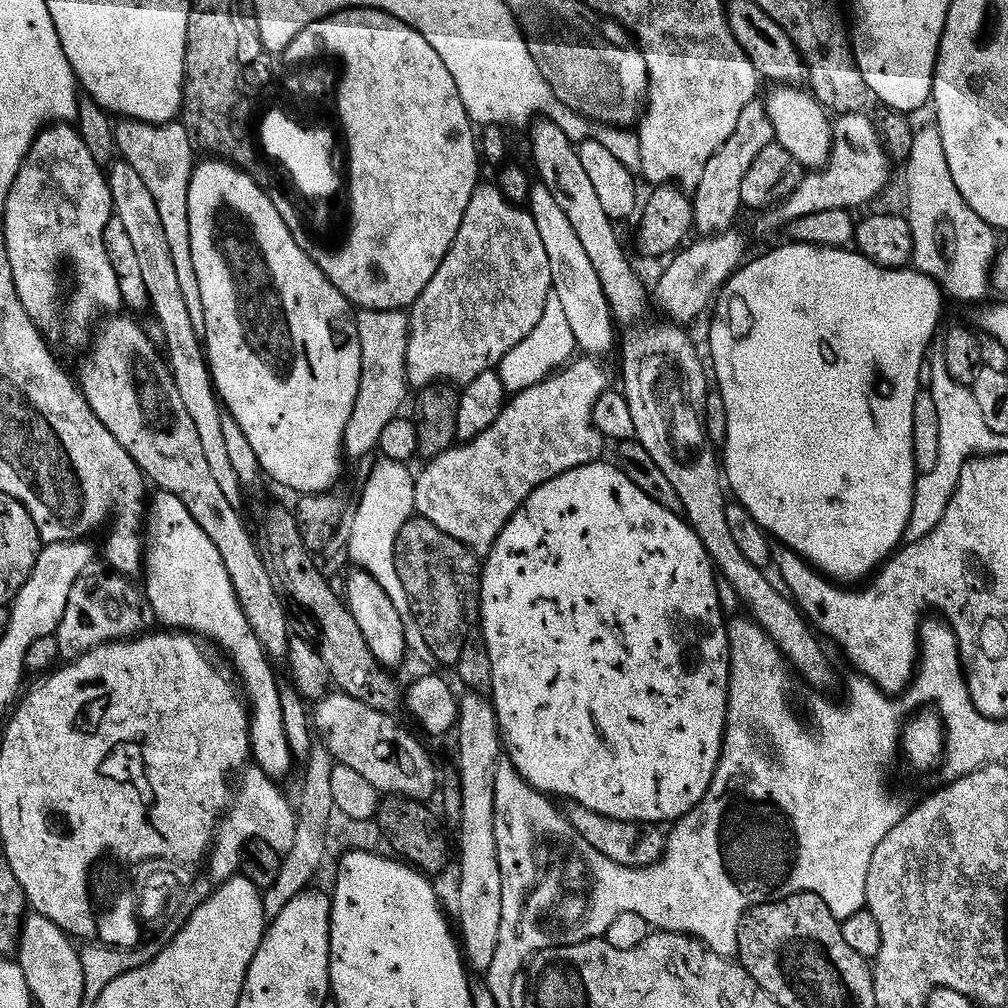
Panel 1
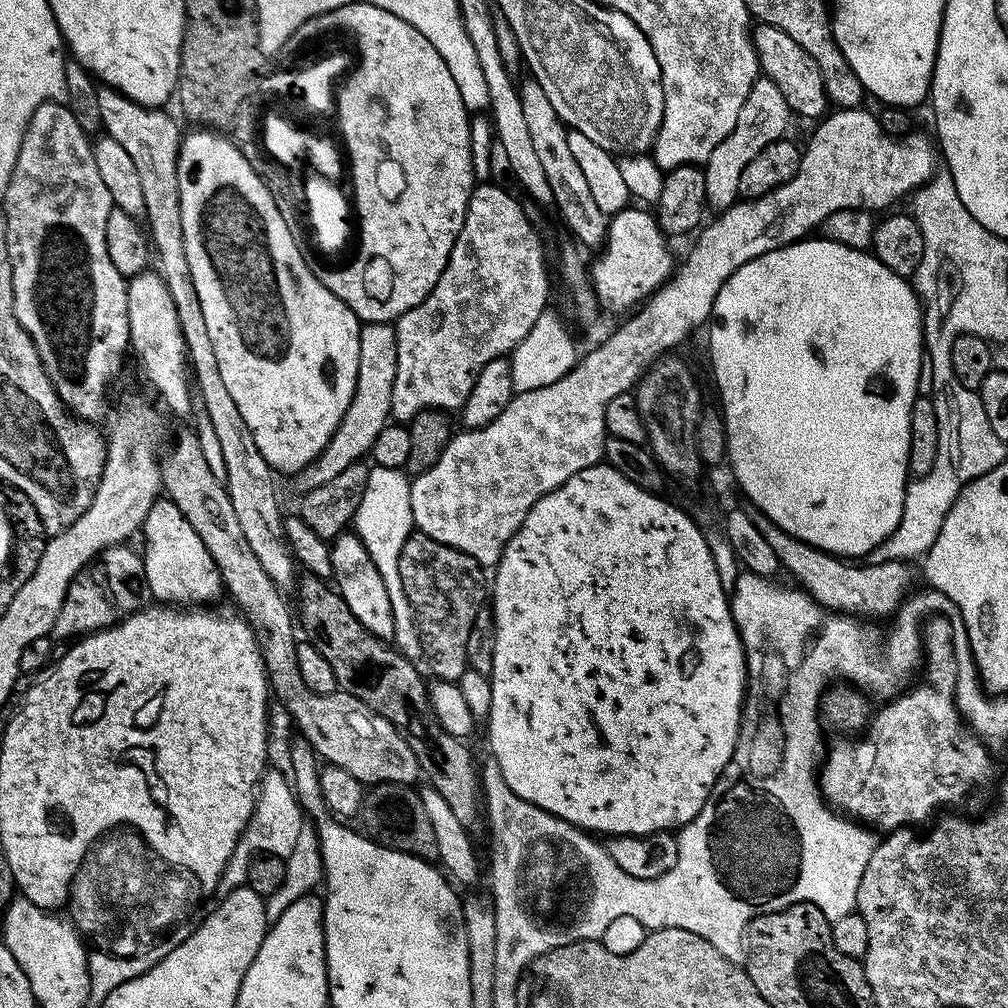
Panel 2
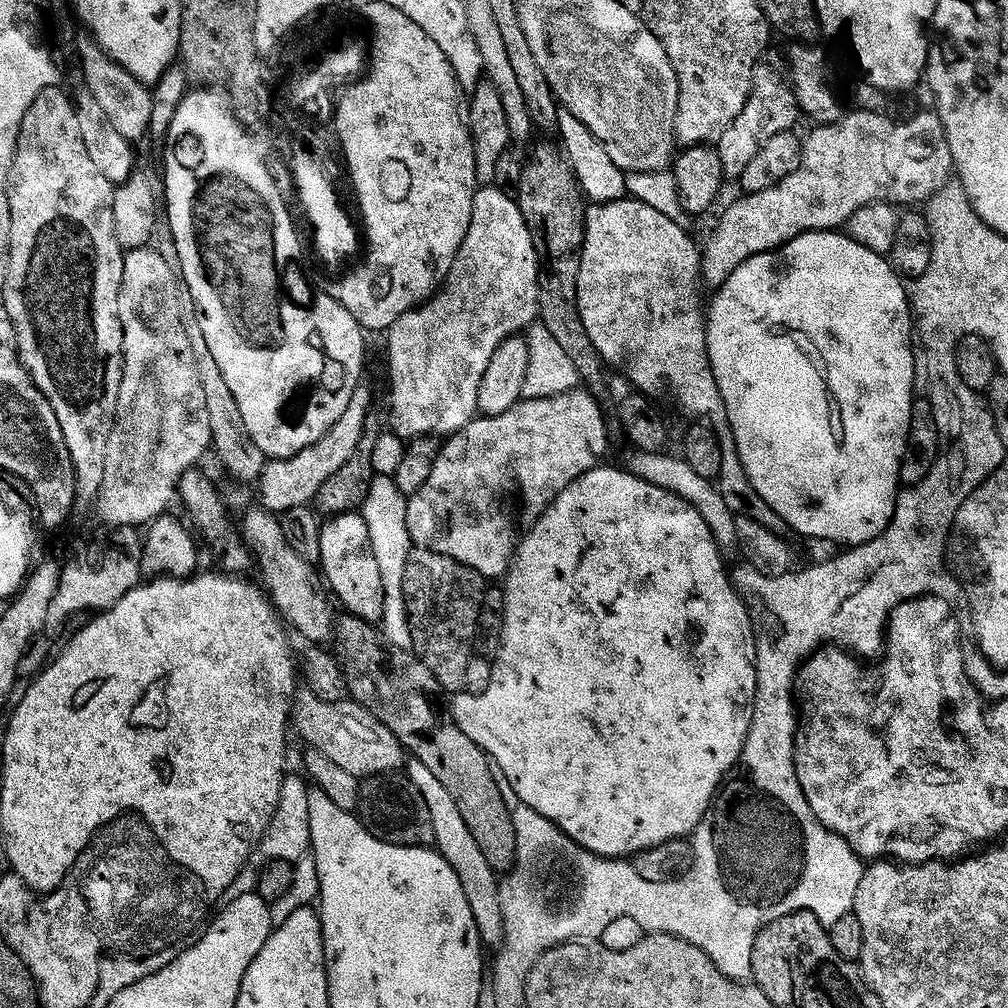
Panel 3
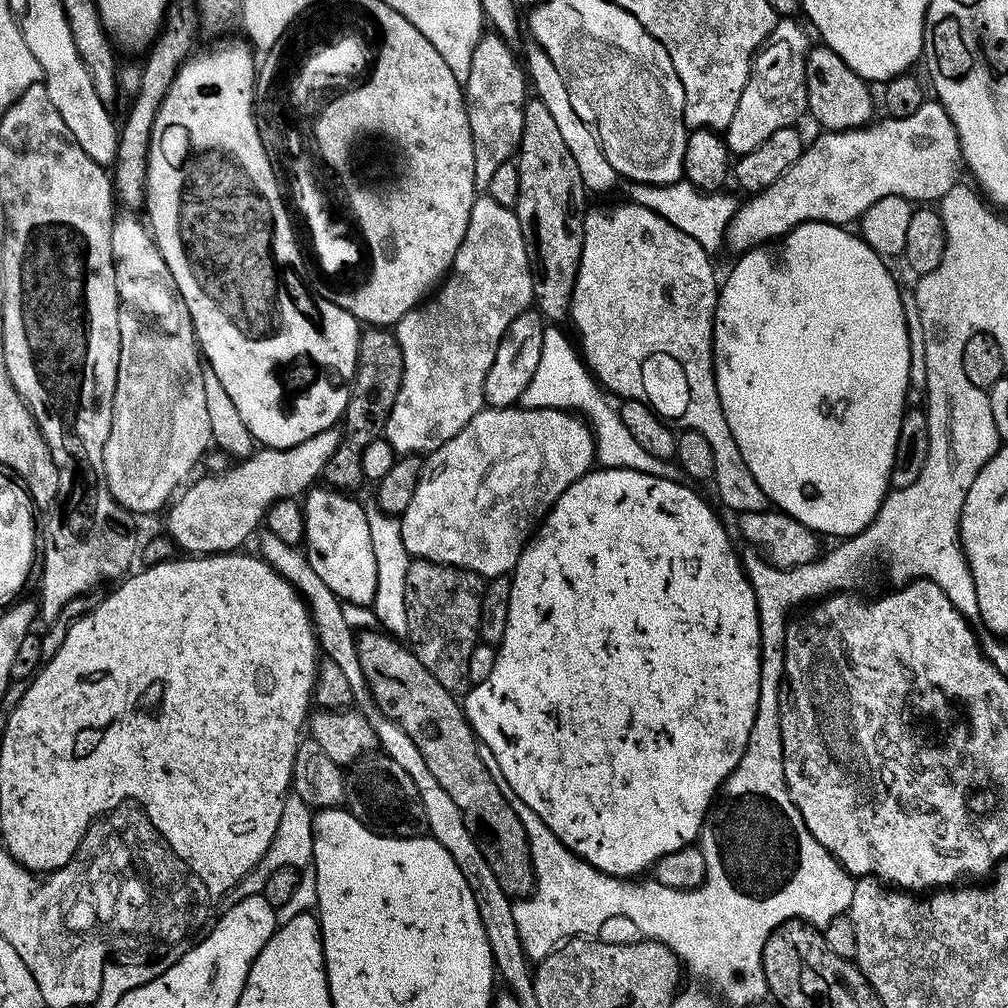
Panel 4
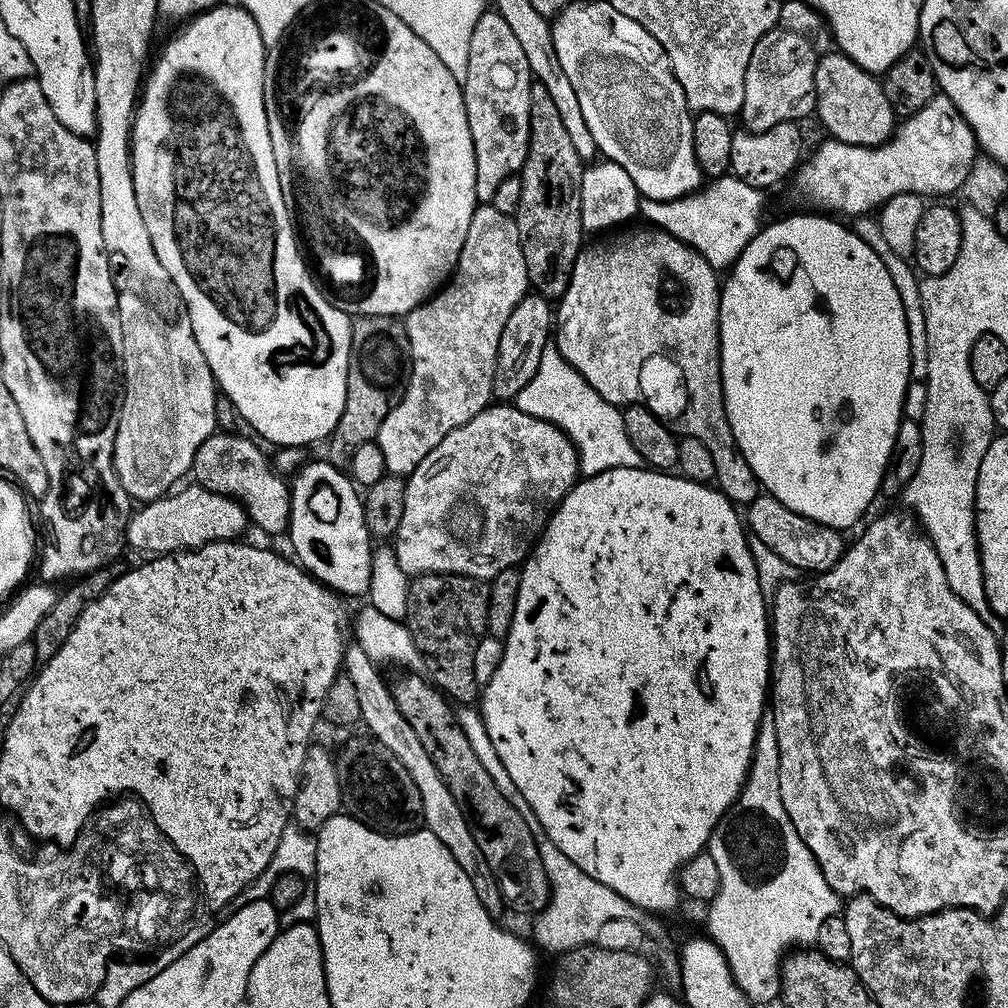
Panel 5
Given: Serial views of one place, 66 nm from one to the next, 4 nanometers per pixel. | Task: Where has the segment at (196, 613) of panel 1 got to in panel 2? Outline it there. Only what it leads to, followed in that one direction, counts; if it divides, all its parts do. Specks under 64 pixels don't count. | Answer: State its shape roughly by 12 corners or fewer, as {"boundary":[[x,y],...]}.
{"boundary":[[167,498],[142,525],[144,582],[164,606],[208,606],[220,575]]}

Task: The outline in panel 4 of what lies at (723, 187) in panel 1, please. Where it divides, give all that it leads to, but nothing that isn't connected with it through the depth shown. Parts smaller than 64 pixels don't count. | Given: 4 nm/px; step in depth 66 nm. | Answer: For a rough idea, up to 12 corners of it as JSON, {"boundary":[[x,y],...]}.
{"boundary":[[796,18],[753,56],[722,132],[733,157],[808,110],[809,29]]}

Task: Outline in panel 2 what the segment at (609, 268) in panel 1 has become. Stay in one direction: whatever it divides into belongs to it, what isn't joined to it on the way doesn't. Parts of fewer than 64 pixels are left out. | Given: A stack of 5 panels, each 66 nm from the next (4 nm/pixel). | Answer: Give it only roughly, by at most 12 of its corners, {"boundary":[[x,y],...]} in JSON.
{"boundary":[[536,80],[519,85],[522,114],[552,204],[585,249],[609,217],[594,203],[569,129]]}

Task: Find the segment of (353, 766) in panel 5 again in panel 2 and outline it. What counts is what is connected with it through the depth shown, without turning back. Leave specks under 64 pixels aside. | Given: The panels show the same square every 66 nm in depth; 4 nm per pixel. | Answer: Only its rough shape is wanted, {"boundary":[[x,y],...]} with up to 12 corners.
{"boundary":[[371,785],[363,831],[377,844],[439,861],[415,787]]}

